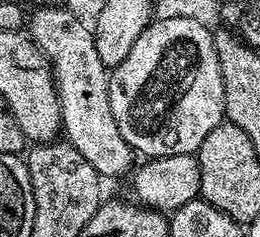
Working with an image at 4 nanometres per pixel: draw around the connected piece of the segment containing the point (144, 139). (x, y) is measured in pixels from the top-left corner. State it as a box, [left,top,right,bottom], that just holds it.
[109,17,225,158]

